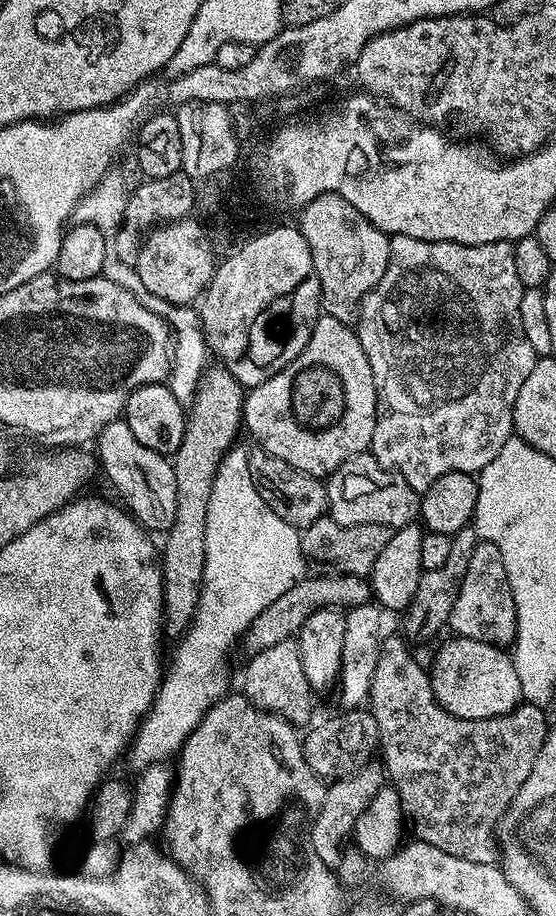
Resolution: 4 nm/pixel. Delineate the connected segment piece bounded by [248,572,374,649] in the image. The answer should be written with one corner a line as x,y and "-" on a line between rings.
351,573
352,574
334,574
332,576
305,575
302,581
297,581
290,590
286,590
286,593
279,595
278,598
255,619
255,622
248,631
249,638
251,637
255,640
257,643
256,646
259,649
269,648
295,635
299,631
299,628
305,624
310,614
316,613
319,609
337,606
353,608
369,603
374,594
371,583
365,577
364,579
360,577
359,573

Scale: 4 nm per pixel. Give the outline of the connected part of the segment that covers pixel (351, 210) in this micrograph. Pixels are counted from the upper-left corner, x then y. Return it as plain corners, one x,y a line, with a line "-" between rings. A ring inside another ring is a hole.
329,190
311,200
309,204
305,204
299,213
301,216
298,227
312,247
312,259
320,279
324,282
325,293
331,299
333,296
340,304
358,303
359,305
367,297
382,278
382,274
386,274
386,266
392,249
389,233
379,224
373,224
361,209
360,212
346,197
339,196
336,190

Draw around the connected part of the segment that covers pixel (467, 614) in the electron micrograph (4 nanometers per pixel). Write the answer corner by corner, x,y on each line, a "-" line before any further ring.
480,540
470,558
470,566
464,575
460,592
453,599
451,623
461,624
464,627
461,629
464,630
481,628
484,631
481,633
492,638
500,638
496,636
512,638
518,632
517,603
518,600
514,595
514,588
510,583
508,568
504,564
500,548
491,540

